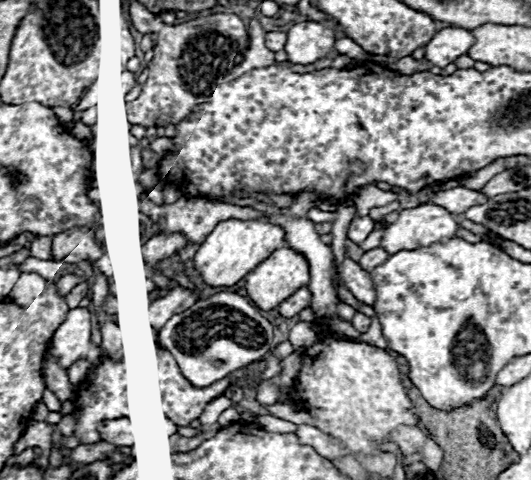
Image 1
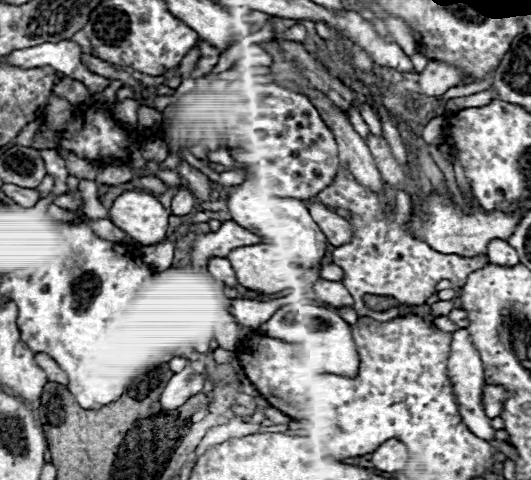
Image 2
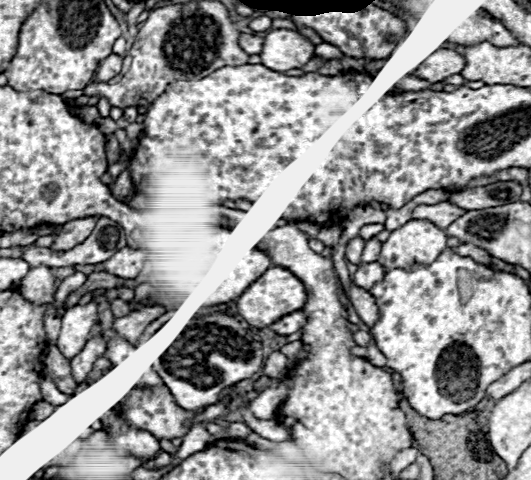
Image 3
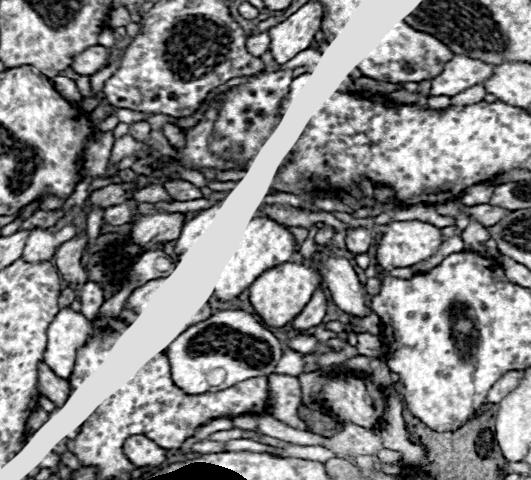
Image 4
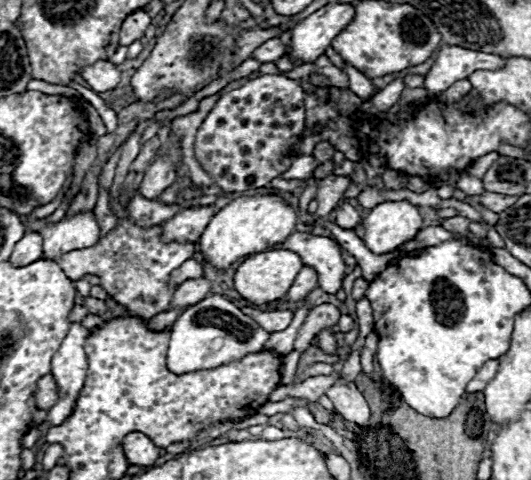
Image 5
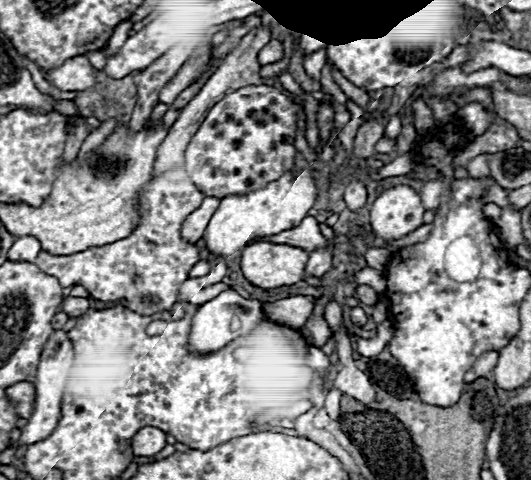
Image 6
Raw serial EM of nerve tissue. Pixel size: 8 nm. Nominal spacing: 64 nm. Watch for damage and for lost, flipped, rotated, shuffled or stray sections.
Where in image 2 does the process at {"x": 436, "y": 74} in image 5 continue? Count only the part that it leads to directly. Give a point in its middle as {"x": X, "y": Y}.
{"x": 64, "y": 58}

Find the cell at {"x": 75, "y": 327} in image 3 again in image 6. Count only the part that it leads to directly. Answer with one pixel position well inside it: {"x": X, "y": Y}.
{"x": 58, "y": 357}

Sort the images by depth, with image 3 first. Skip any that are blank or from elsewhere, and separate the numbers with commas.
3, 1, 4, 5, 2, 6

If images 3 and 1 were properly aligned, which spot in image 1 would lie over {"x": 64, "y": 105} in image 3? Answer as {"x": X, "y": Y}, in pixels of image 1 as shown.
{"x": 51, "y": 122}

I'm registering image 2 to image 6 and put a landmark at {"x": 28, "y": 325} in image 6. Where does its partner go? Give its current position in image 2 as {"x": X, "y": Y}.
{"x": 496, "y": 325}

